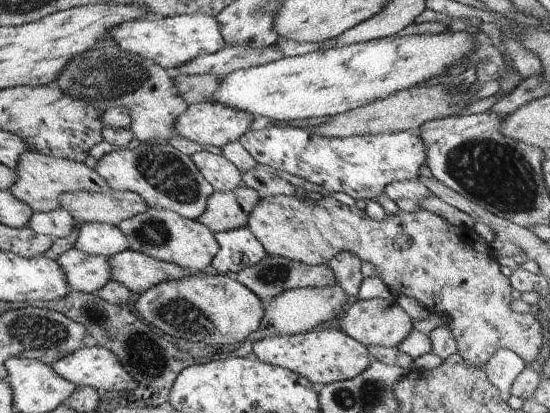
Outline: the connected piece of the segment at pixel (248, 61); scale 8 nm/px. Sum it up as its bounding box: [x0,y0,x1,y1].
[171,45,283,78]

